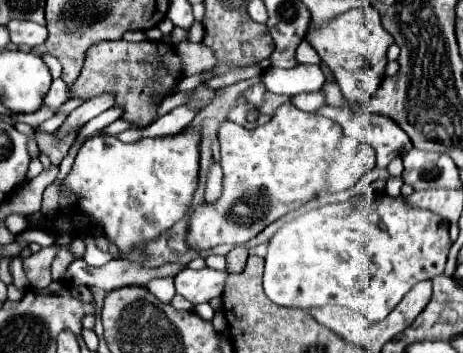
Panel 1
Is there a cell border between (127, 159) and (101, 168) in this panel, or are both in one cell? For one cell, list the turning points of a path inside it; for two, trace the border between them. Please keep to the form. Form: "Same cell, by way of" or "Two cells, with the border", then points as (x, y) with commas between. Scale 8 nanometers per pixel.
Same cell, by way of (114, 163)

